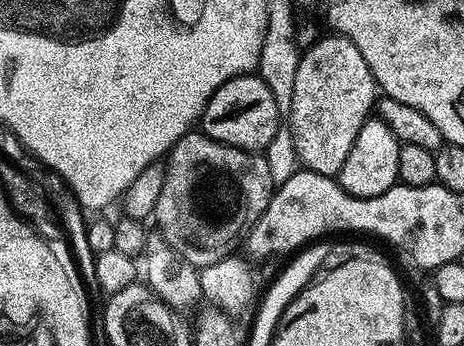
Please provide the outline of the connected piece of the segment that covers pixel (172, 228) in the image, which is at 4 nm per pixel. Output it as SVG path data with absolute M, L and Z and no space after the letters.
M192 129L186 135L182 135L178 141L173 144L171 150L165 156L165 166L163 167L163 184L161 185L161 195L157 197L157 205L155 206L155 214L153 223L156 223L158 234L170 245L173 250L182 257L186 263L193 265L196 269L202 269L213 265L222 259L230 259L236 254L235 246L242 244L246 240L247 234L253 229L253 225L257 225L257 221L261 217L261 213L265 213L265 209L271 200L271 193L275 190L276 184L273 177L269 173L269 165L267 164L266 154L258 151L242 151L236 147L230 147L224 143L218 143L215 139L210 139L208 135L200 133L198 130Z

